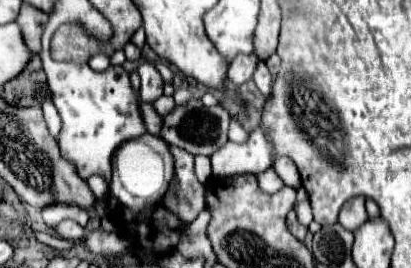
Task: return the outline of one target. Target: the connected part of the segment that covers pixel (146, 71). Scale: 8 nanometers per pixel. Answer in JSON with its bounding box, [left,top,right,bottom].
[138,63,162,103]

